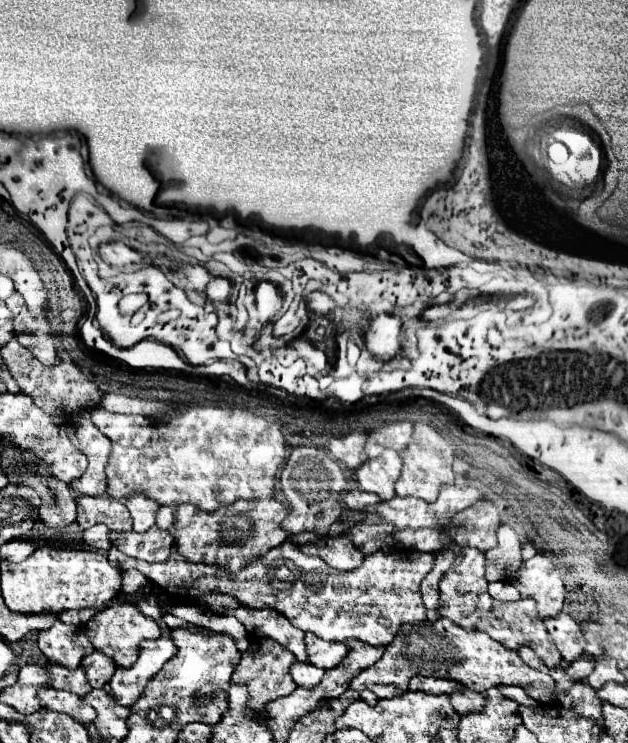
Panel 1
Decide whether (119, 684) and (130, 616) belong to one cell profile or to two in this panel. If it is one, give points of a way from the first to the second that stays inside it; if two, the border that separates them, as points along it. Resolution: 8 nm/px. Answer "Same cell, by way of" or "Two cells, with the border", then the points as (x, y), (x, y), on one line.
Two cells, with the border (117, 666), (132, 667), (138, 660), (140, 643), (147, 640), (155, 641), (163, 636)

